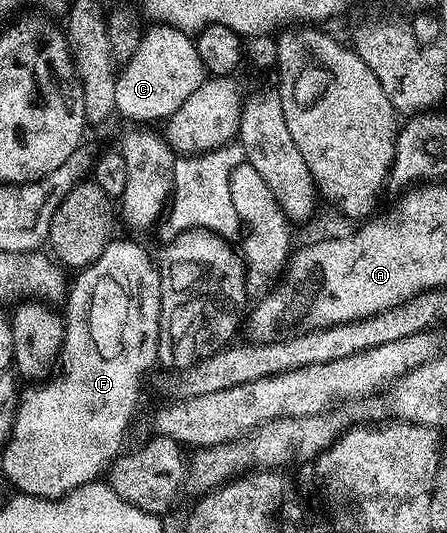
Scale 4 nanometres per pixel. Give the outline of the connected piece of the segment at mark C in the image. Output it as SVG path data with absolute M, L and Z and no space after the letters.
M152 25L140 38L138 53L117 74L117 112L134 121L160 121L174 114L204 84L204 63L198 57L193 36L176 27Z

